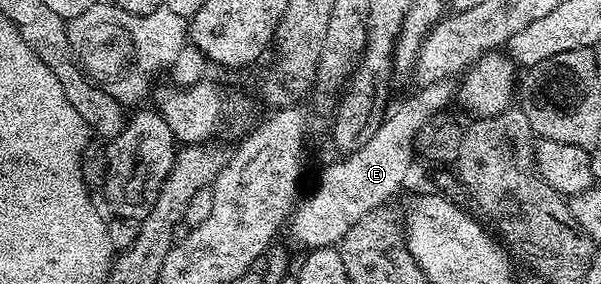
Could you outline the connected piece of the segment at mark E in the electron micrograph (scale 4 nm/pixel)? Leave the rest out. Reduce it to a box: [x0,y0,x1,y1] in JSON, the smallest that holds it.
[291,81,454,249]

